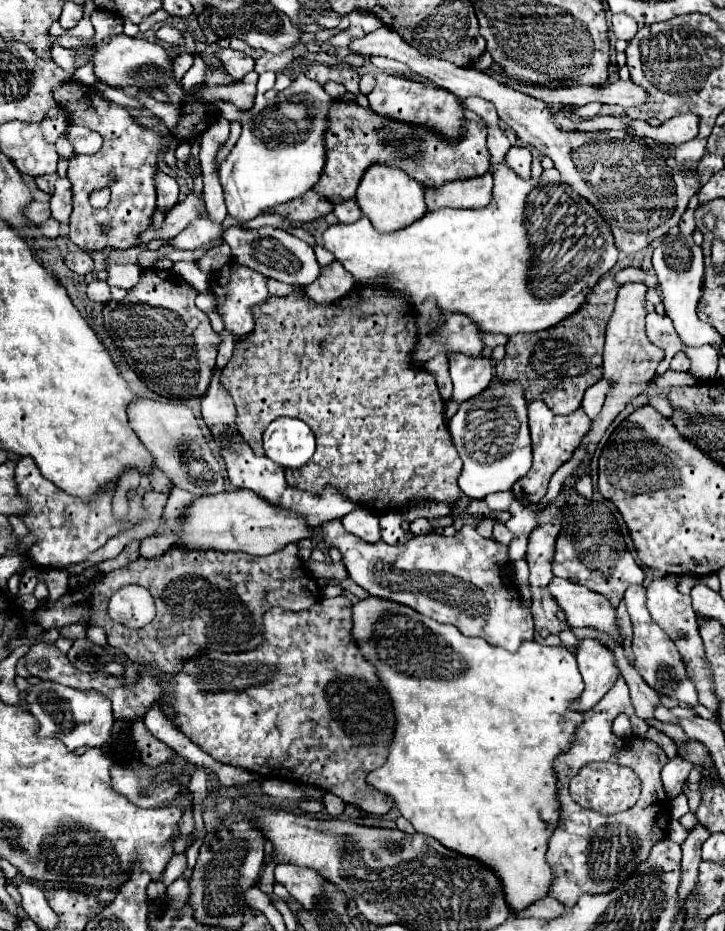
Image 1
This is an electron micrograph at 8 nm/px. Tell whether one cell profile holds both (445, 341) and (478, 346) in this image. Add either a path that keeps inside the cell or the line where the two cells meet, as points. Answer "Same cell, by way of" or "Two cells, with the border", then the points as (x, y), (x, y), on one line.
Same cell, by way of (462, 343)

